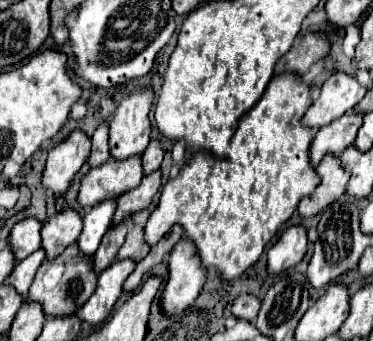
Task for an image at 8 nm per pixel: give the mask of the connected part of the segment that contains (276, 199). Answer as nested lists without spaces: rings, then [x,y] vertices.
[[[298,75],[274,77],[262,99],[240,119],[228,159],[198,153],[176,179],[164,185],[160,203],[144,227],[146,243],[154,247],[178,223],[186,239],[196,245],[202,267],[214,267],[224,283],[238,279],[260,259],[264,247],[292,217],[300,199],[312,195],[320,183],[308,159],[314,137],[308,127],[300,125],[310,103],[312,89]]]

